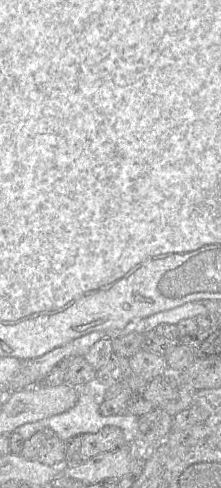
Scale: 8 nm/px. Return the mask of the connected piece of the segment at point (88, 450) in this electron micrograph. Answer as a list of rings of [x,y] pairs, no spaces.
[[[106,426],[96,433],[80,434],[65,442],[64,466],[80,465],[95,455],[114,451],[128,444],[128,436],[116,426]]]

